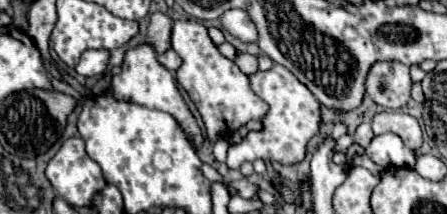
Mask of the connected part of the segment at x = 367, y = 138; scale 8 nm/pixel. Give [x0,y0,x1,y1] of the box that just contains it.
[353,123,375,147]

